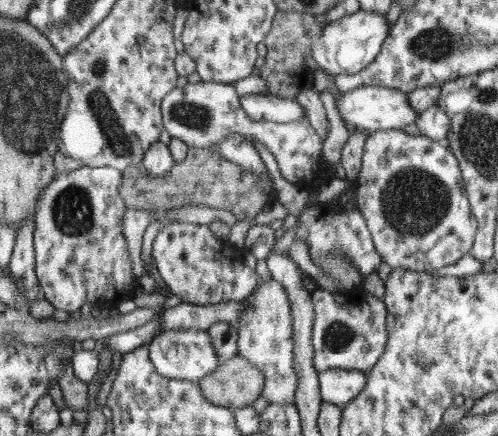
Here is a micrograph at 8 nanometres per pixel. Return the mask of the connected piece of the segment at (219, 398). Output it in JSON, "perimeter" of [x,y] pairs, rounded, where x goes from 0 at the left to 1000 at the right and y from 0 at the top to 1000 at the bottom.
{"perimeter":[[[486,817],[446,828],[432,853],[400,872],[402,894],[426,924],[466,940],[506,929],[536,881],[530,853]]]}

